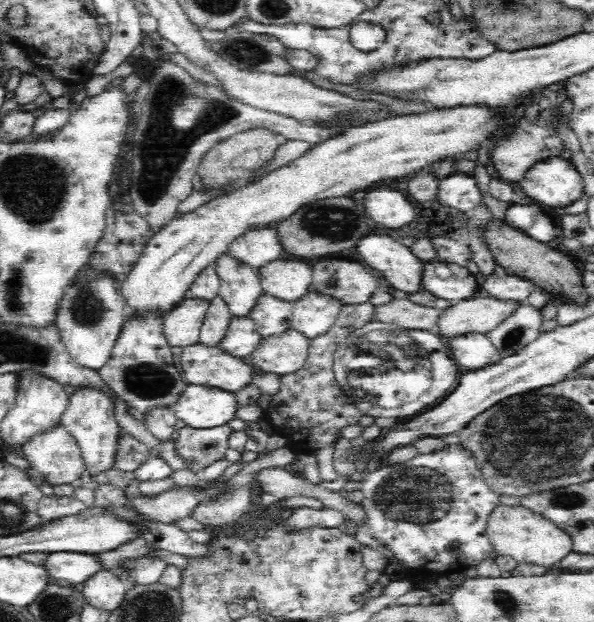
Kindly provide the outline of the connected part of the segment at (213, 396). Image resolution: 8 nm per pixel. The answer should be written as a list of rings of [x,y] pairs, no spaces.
[[[188,385],[170,408],[177,419],[193,428],[215,428],[233,420],[239,408],[234,392],[222,388]]]

